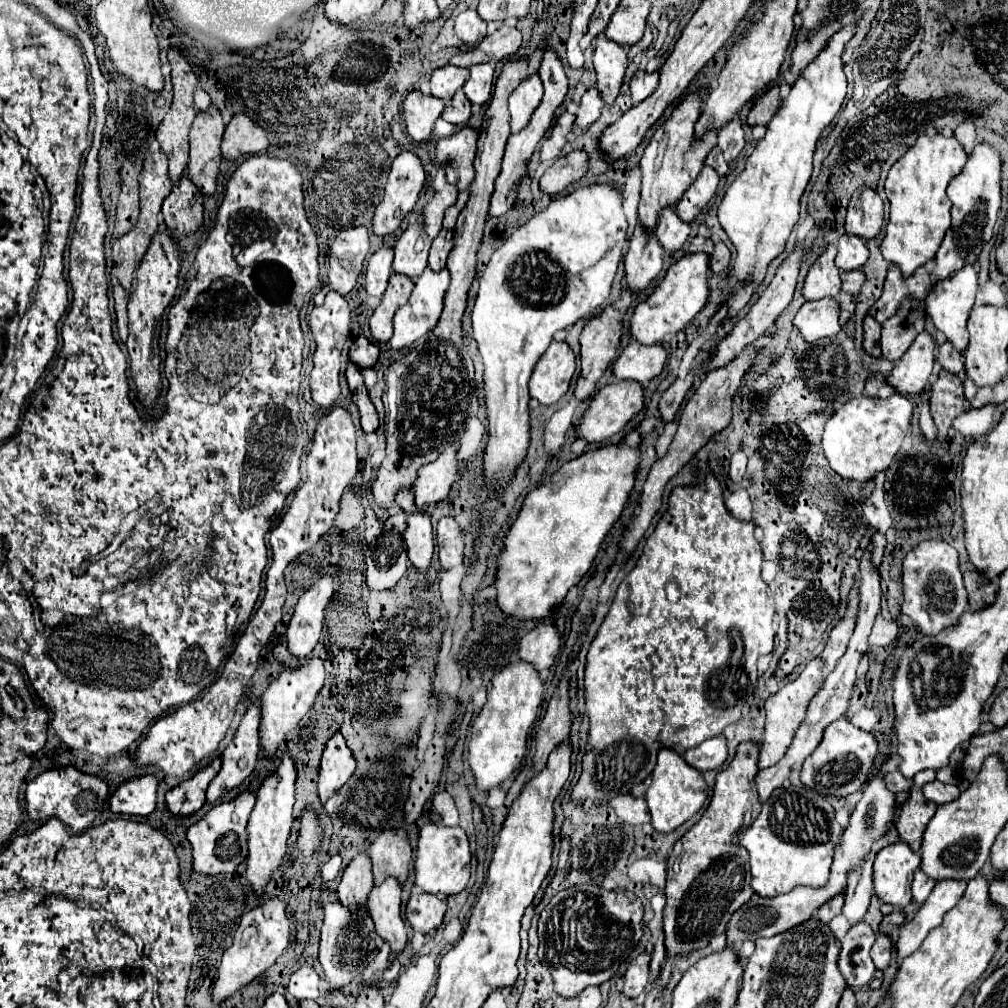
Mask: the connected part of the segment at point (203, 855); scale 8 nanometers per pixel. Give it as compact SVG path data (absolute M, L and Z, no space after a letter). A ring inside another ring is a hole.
M251 791L239 793L235 799L215 805L203 819L187 829L187 839L193 847L193 869L205 875L233 873L247 857L247 819L255 807L255 795Z

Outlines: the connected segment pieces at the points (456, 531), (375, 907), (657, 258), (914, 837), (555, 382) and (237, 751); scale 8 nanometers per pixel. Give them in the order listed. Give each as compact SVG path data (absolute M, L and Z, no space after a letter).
M443 517L437 523L437 547L439 547L439 561L443 569L453 569L463 565L461 529L453 517Z
M385 879L373 887L369 893L369 913L379 937L391 947L393 955L399 955L409 937L401 919L401 885L397 879Z
M637 225L623 265L625 289L629 289L633 295L647 291L663 269L663 251L655 235L649 235L649 239L645 239L645 231L641 231L641 225Z
M933 771L917 773L913 777L913 781L915 783L913 783L905 803L899 807L899 817L897 817L895 827L899 831L899 837L905 843L909 843L909 847L913 851L919 851L925 827L927 827L927 823L931 821L931 817L935 815L935 809L937 809L937 805L933 801L927 801L923 797L921 789L923 789L925 783L935 781L935 773Z
M553 341L545 355L539 359L531 381L529 393L541 405L557 403L569 389L575 373L575 355L567 343Z
M251 703L245 717L241 719L241 725L233 741L223 751L221 771L207 789L207 803L215 803L221 795L241 785L253 773L261 753L259 727L261 727L261 707L257 703Z

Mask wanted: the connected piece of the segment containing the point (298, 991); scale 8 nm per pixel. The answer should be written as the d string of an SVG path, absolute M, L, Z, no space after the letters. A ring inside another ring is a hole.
M305 965L291 975L287 991L299 1001L301 999L319 999L321 991L323 991L323 981L313 967Z

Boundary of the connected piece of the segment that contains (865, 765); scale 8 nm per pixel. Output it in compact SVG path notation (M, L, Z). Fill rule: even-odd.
M847 719L833 721L825 733L817 749L805 759L803 769L801 769L801 781L805 787L815 789L817 793L823 795L835 795L835 797L847 797L863 787L867 781L873 759L877 755L877 741L871 733L865 733L851 725Z

